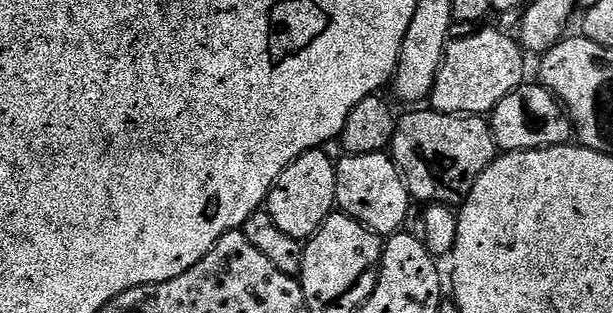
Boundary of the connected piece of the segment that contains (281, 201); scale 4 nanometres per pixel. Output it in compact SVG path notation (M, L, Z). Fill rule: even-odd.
M322 149L307 151L302 153L285 169L278 177L276 184L270 189L266 210L270 217L274 217L274 225L282 229L282 233L287 233L289 237L301 241L307 241L312 238L312 234L318 230L323 223L334 213L336 207L336 163L334 159L328 156Z

